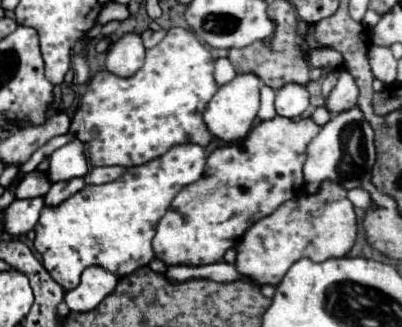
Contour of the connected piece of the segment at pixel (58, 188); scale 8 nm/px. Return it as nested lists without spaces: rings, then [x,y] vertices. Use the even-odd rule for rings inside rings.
[[[73,178],[71,182],[55,182],[51,186],[49,194],[45,196],[45,204],[47,206],[59,206],[63,200],[67,200],[73,194],[77,194],[83,186],[85,186],[83,178]]]

